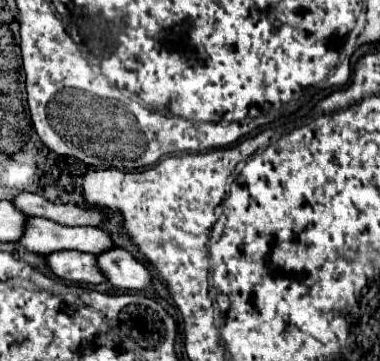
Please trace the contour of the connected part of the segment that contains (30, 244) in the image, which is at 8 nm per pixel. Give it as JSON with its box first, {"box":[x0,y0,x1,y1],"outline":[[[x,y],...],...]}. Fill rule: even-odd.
{"box":[16,217,112,255],"outline":[[[28,217],[24,223],[22,237],[16,241],[30,253],[48,255],[52,251],[76,249],[98,255],[104,249],[112,249],[110,237],[98,227],[62,227],[54,221]]]}

